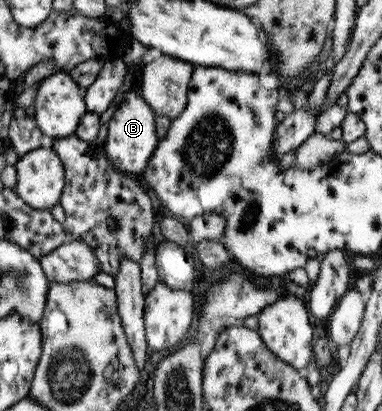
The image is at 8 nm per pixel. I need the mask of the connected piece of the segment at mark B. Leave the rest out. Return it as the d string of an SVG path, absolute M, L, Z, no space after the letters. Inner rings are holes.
M130 88L123 92L121 101L115 106L115 112L108 119L106 139L102 144L107 159L116 172L137 178L143 167L146 167L147 160L159 140L155 133L154 119L154 112L144 103L142 97Z

